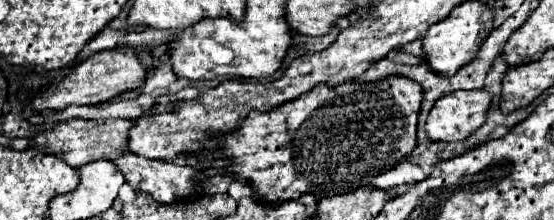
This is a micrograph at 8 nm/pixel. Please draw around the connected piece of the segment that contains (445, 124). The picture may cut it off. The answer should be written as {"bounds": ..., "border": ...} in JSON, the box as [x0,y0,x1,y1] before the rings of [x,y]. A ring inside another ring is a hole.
{"bounds":[425,90,493,140],"border":[[[457,90],[435,102],[425,124],[431,140],[465,140],[487,120],[493,96],[487,90]]]}

